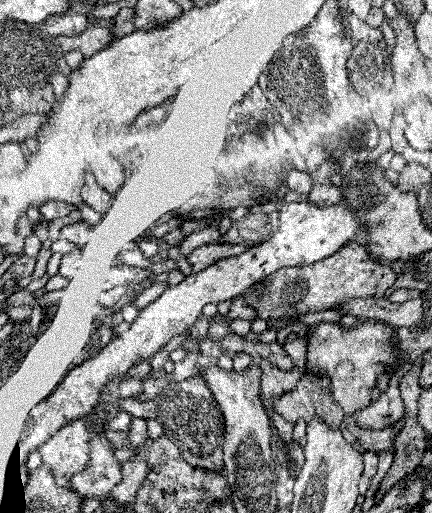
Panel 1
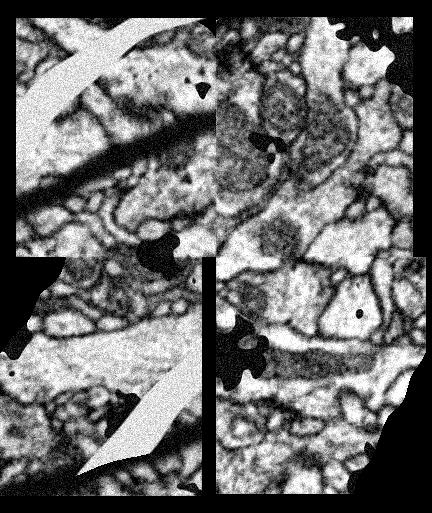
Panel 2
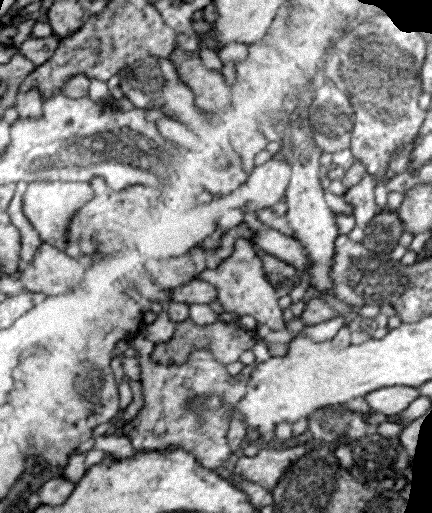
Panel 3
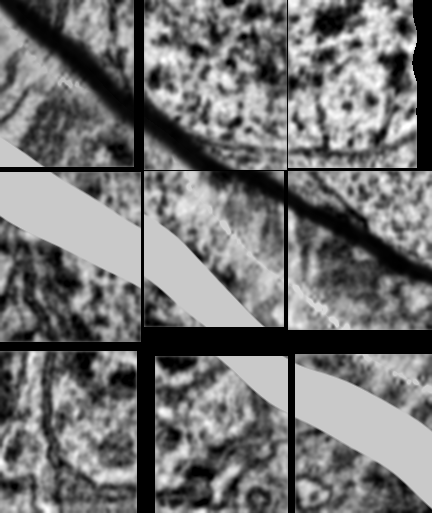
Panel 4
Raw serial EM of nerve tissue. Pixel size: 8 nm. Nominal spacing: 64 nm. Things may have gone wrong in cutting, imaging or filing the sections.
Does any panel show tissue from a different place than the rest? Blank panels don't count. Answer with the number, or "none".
4

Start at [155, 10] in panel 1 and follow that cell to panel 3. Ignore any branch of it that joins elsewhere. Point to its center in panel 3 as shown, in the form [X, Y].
[163, 421]

